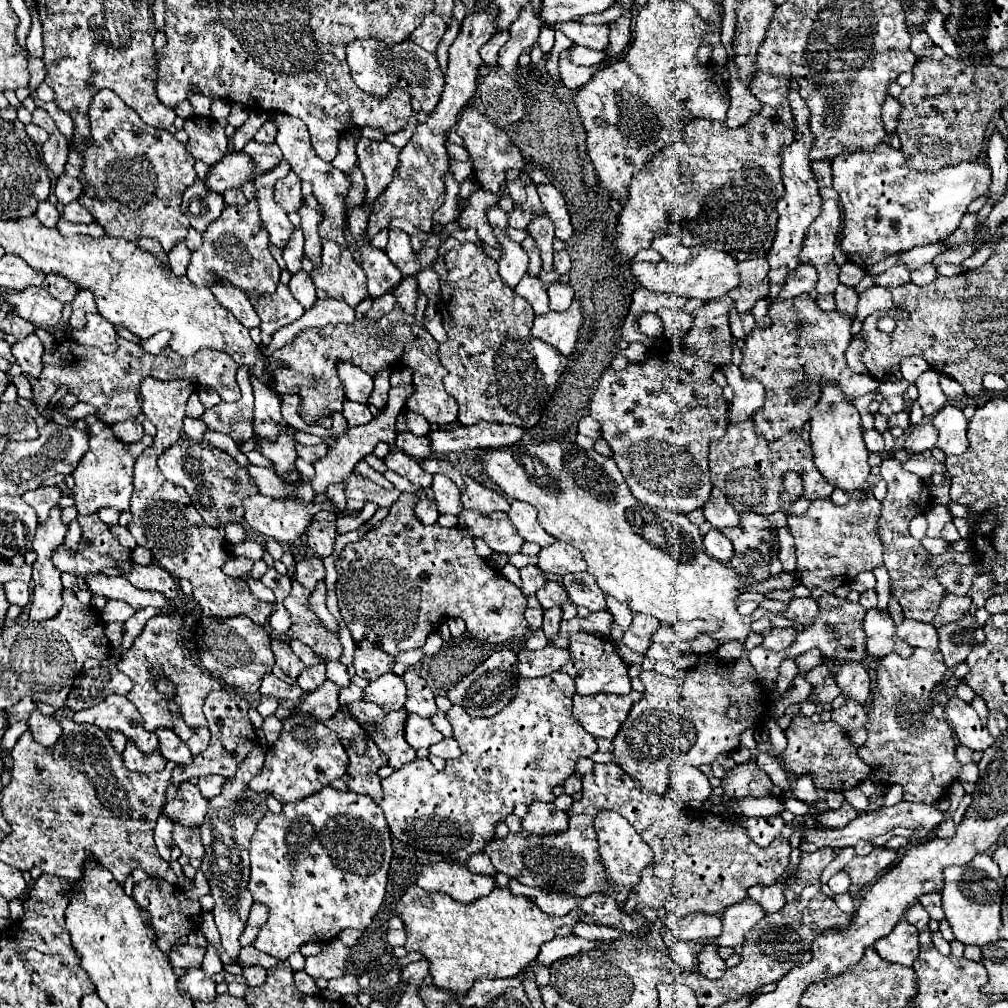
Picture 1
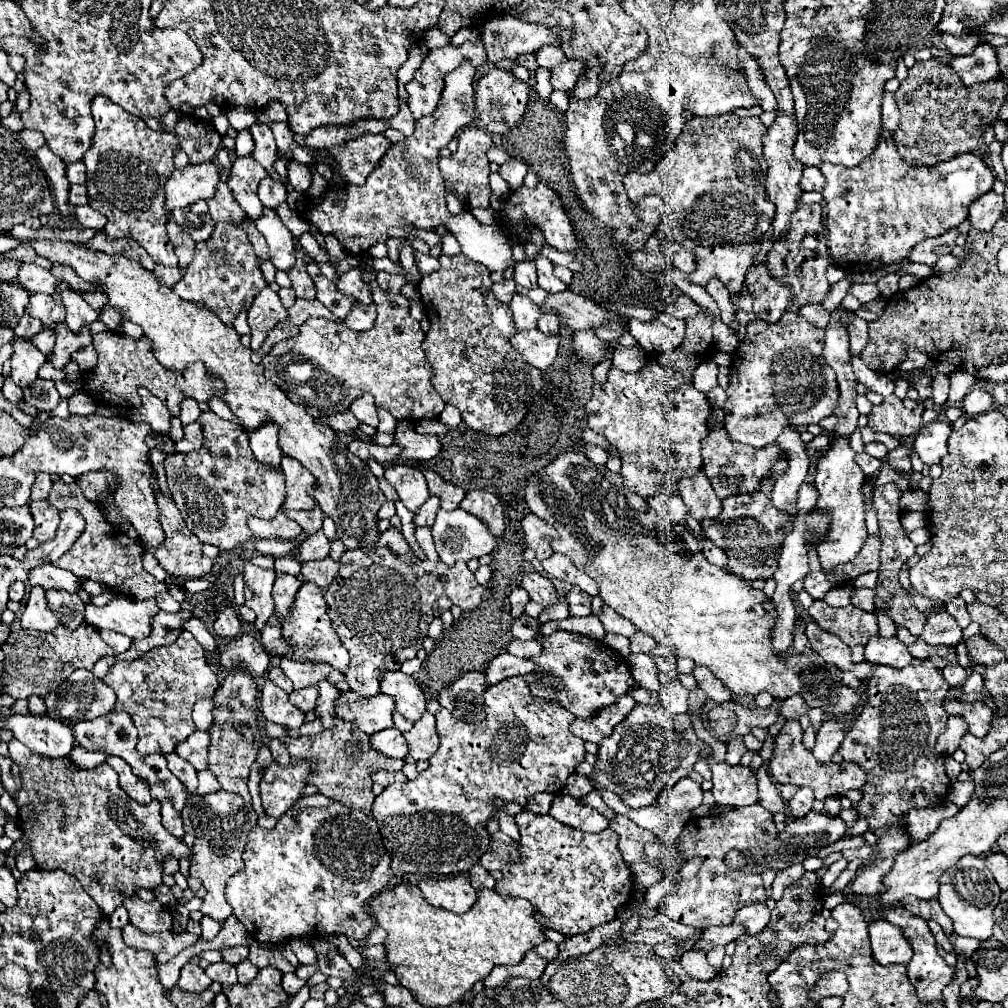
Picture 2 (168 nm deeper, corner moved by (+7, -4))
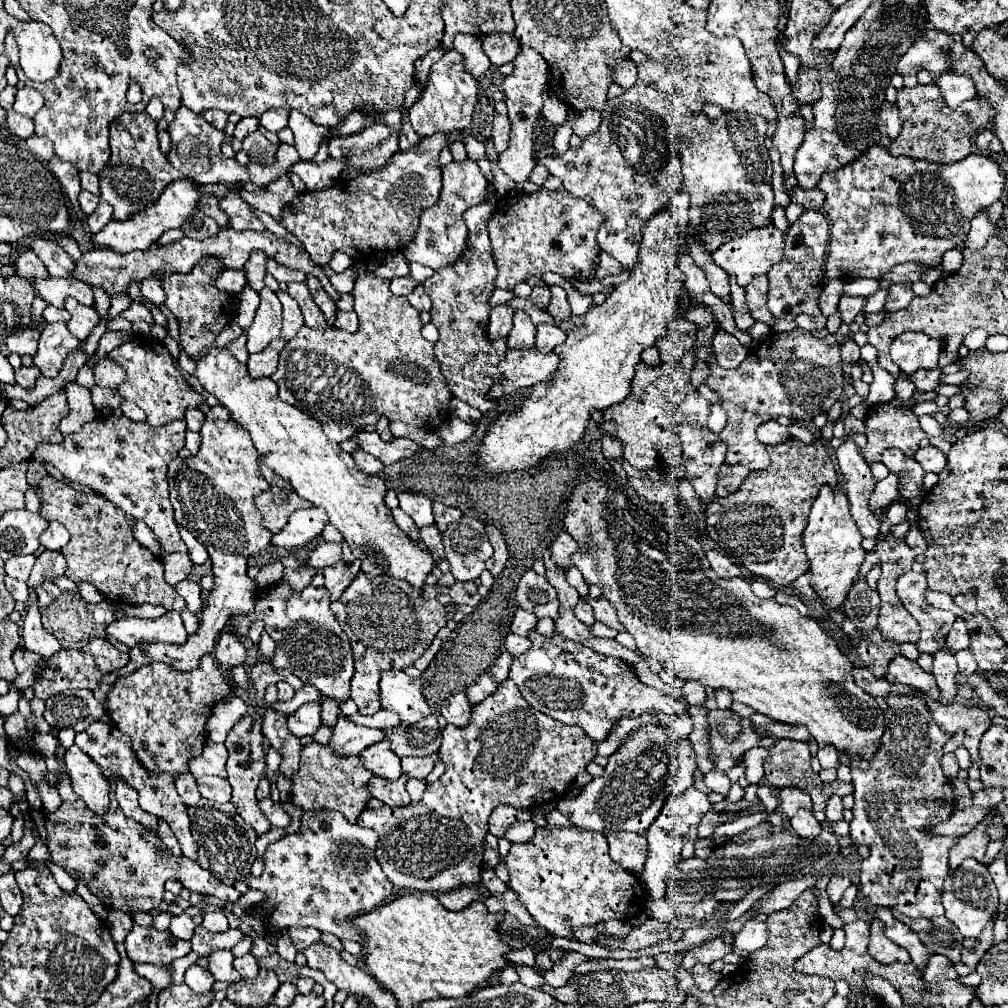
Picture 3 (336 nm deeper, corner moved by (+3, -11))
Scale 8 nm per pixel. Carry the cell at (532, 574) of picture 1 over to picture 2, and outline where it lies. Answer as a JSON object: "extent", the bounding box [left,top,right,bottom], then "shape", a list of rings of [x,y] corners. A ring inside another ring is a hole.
{"extent":[508,588,530,618],"shape":[[[514,588],[512,592],[510,592],[510,596],[508,596],[508,600],[510,600],[510,606],[512,606],[512,616],[514,618],[518,618],[518,616],[522,616],[522,612],[524,612],[524,606],[530,602],[530,598],[528,598],[528,592],[524,590],[524,588]]]}

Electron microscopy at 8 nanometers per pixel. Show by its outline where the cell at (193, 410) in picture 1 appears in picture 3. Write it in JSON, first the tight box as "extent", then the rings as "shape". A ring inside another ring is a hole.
{"extent":[186,407,204,431],"shape":[[[190,407],[188,411],[186,411],[186,423],[188,423],[188,429],[190,431],[200,431],[200,427],[202,427],[202,423],[204,423],[204,413],[198,409],[198,407]]]}

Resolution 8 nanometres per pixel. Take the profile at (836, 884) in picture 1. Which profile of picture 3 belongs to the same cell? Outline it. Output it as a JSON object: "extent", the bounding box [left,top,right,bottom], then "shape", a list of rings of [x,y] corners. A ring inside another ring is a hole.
{"extent":[826,875,852,905],"shape":[[[834,875],[834,877],[830,879],[830,883],[828,883],[828,887],[826,887],[826,893],[828,893],[828,897],[830,897],[832,905],[836,905],[836,903],[842,899],[842,893],[844,893],[850,885],[852,885],[852,883],[850,883],[850,879],[848,879],[848,877]]]}

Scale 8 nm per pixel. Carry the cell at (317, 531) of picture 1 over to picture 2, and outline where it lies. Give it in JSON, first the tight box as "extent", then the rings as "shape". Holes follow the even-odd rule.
{"extent":[298,530,330,560],"shape":[[[318,530],[316,534],[310,534],[298,548],[300,560],[322,560],[328,556],[328,552],[330,552],[330,544],[322,530]]]}

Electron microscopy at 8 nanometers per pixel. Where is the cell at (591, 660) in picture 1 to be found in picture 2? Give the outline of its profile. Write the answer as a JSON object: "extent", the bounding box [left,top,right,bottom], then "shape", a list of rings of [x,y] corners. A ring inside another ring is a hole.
{"extent":[524,630,636,718],"shape":[[[564,630],[554,632],[546,638],[536,634],[536,638],[544,642],[544,652],[532,658],[538,668],[532,674],[526,674],[524,680],[532,688],[532,694],[558,700],[576,718],[588,718],[596,710],[610,706],[618,696],[628,694],[636,688],[628,662],[604,642]]]}

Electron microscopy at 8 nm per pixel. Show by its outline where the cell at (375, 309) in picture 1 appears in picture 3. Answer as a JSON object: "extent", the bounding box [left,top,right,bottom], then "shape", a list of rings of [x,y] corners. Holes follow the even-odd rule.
{"extent":[332,311,358,333],"shape":[[[338,311],[332,327],[344,329],[344,331],[348,331],[348,333],[356,333],[356,329],[358,329],[358,315],[356,315],[354,311],[350,311],[350,313]]]}

